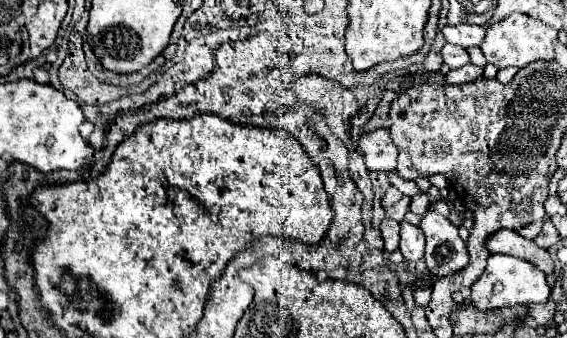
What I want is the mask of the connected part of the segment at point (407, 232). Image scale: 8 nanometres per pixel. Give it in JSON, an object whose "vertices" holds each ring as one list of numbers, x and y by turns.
{"vertices":[[408,222,400,224,400,252,408,262,418,262,424,258,424,234,418,226,412,226]]}

